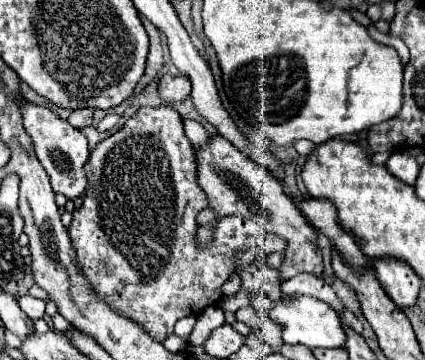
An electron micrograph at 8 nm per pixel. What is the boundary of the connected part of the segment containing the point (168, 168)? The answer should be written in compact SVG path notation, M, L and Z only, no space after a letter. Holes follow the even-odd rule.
M162 103L158 107L142 107L118 133L104 139L90 153L84 167L88 175L88 191L82 207L72 213L72 249L76 251L76 263L82 273L86 273L92 289L108 289L108 295L102 299L110 305L110 309L134 323L140 323L144 331L160 343L174 333L174 323L178 319L188 313L198 315L208 305L220 301L220 287L236 267L236 253L250 245L256 247L258 239L264 239L264 231L258 223L244 217L224 217L216 227L214 243L210 247L196 245L196 215L208 207L208 201L206 193L198 189L194 155L196 147L184 135L182 117L172 105ZM112 239L122 239L122 249L116 247ZM126 255L134 255L134 267Z

